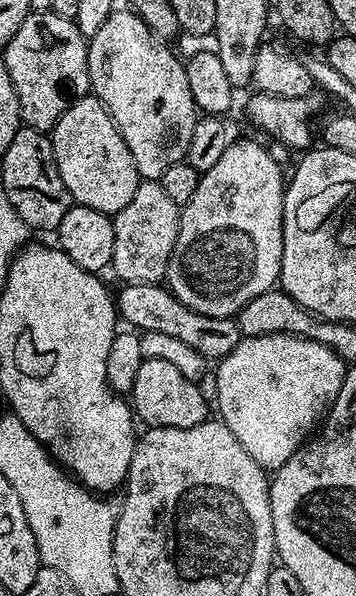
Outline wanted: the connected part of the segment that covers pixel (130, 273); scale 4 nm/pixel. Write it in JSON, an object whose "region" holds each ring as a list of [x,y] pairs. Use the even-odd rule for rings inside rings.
{"region":[[[141,180],[134,199],[112,217],[114,227],[114,255],[111,272],[121,277],[121,282],[137,285],[161,284],[167,278],[170,255],[178,239],[181,206],[176,205],[162,191],[159,181]]]}

